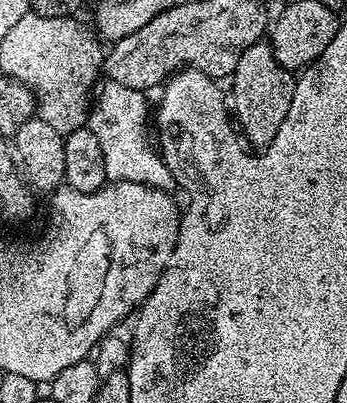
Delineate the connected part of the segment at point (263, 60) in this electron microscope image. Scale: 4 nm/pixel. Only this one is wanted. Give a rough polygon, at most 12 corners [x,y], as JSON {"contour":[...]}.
{"contour":[[271,44],[246,47],[230,76],[230,113],[267,149],[290,102],[293,70]]}

